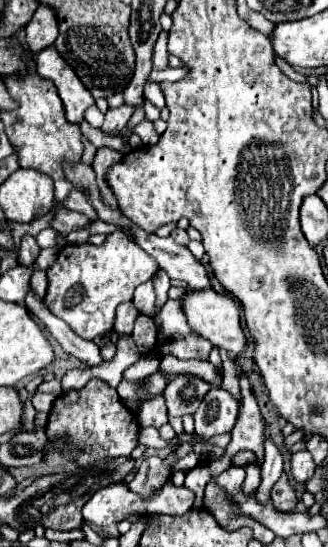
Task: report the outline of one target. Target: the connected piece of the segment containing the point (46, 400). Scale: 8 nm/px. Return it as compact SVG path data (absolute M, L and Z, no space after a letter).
M35 394L31 402L33 402L37 412L49 412L53 406L53 400L55 400L53 394Z

